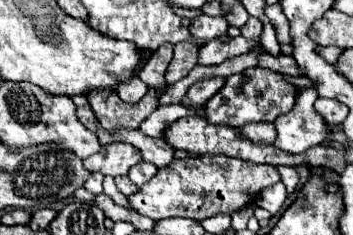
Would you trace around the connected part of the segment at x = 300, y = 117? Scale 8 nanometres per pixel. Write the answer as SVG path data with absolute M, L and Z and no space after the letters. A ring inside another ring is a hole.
M299 87L297 89L297 97L295 97L295 107L285 113L283 117L277 117L273 123L275 123L275 129L277 129L277 137L273 141L273 145L277 149L283 149L287 153L305 153L307 149L319 145L325 135L327 135L327 123L323 121L323 117L319 113L315 113L313 109L313 103L317 99L317 91L313 87Z

